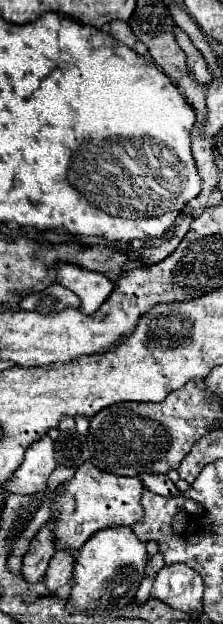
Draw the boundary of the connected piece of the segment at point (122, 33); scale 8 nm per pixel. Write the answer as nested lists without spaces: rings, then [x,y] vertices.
[[[113,20],[113,22],[111,22],[111,30],[109,30],[109,34],[111,34],[113,38],[117,38],[119,42],[123,42],[125,46],[133,48],[137,54],[147,56],[147,48],[145,48],[145,44],[141,44],[141,42],[133,36],[129,24],[125,24],[125,22],[121,22],[121,20]]]

